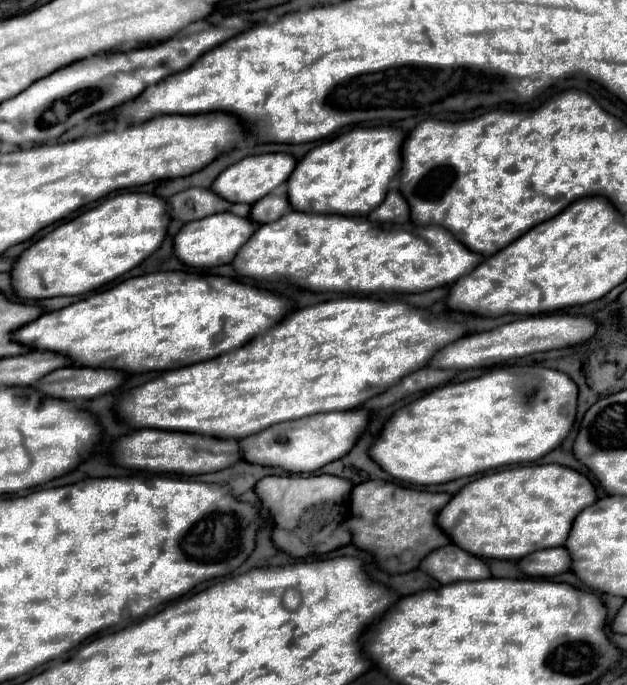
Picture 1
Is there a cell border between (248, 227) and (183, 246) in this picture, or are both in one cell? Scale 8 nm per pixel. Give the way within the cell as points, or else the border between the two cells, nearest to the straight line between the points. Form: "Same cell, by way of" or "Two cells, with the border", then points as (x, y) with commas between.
Same cell, by way of (228, 227), (187, 240)

